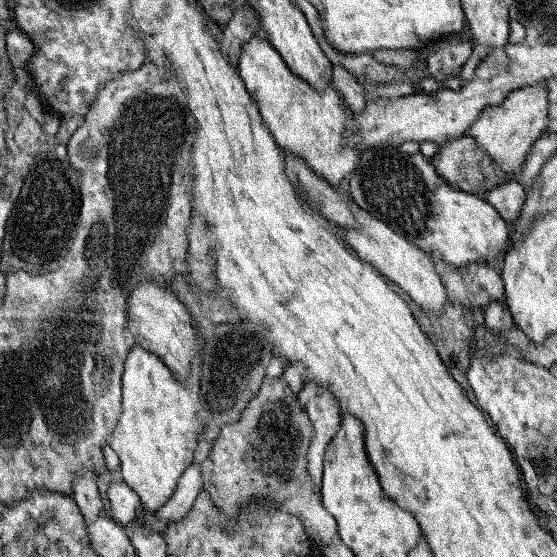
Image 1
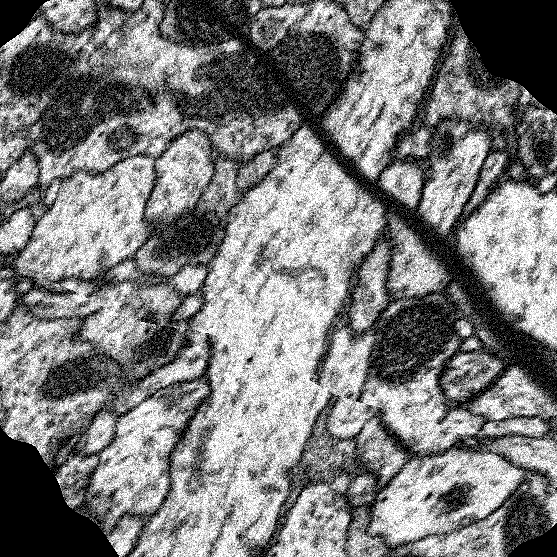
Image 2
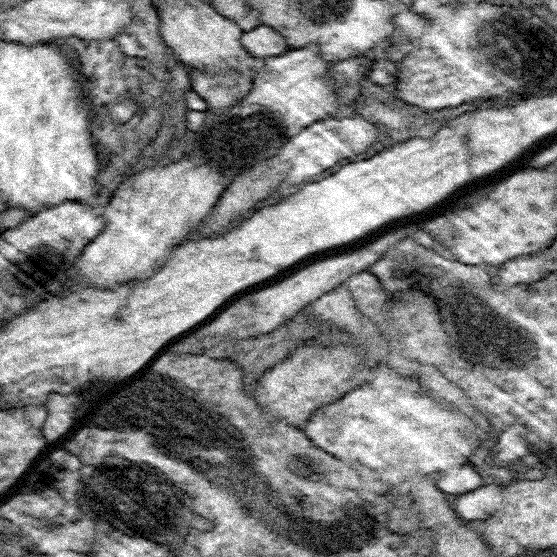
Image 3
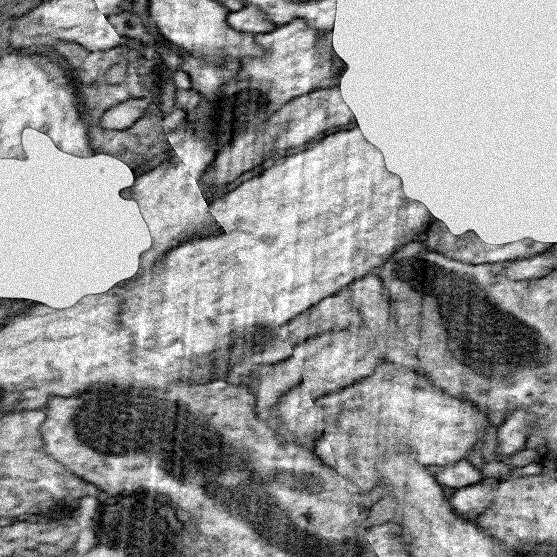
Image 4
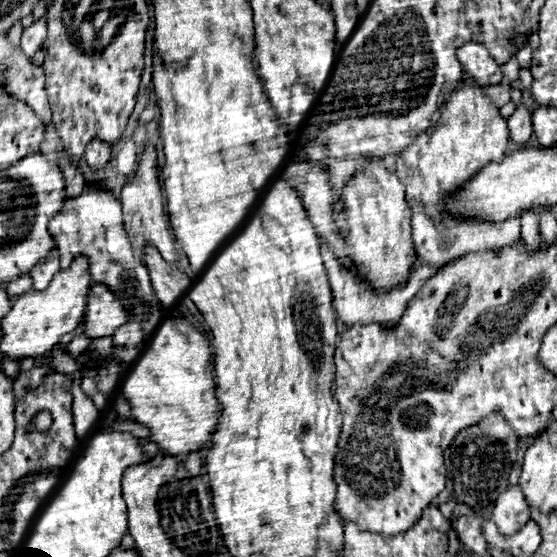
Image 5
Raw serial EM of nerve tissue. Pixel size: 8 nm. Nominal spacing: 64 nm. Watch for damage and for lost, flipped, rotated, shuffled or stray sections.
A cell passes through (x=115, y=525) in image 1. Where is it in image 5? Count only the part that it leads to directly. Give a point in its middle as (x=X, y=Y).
(x=550, y=126)

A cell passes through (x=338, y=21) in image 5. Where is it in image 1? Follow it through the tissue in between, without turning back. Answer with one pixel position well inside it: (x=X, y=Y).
(x=261, y=454)

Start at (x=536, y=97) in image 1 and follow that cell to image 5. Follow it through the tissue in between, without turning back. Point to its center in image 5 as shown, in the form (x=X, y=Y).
(x=40, y=316)

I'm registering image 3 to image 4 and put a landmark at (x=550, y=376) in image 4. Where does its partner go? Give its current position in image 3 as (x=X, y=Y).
(x=551, y=381)

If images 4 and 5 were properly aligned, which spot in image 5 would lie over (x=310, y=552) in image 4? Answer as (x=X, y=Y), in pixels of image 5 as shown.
(x=535, y=291)

